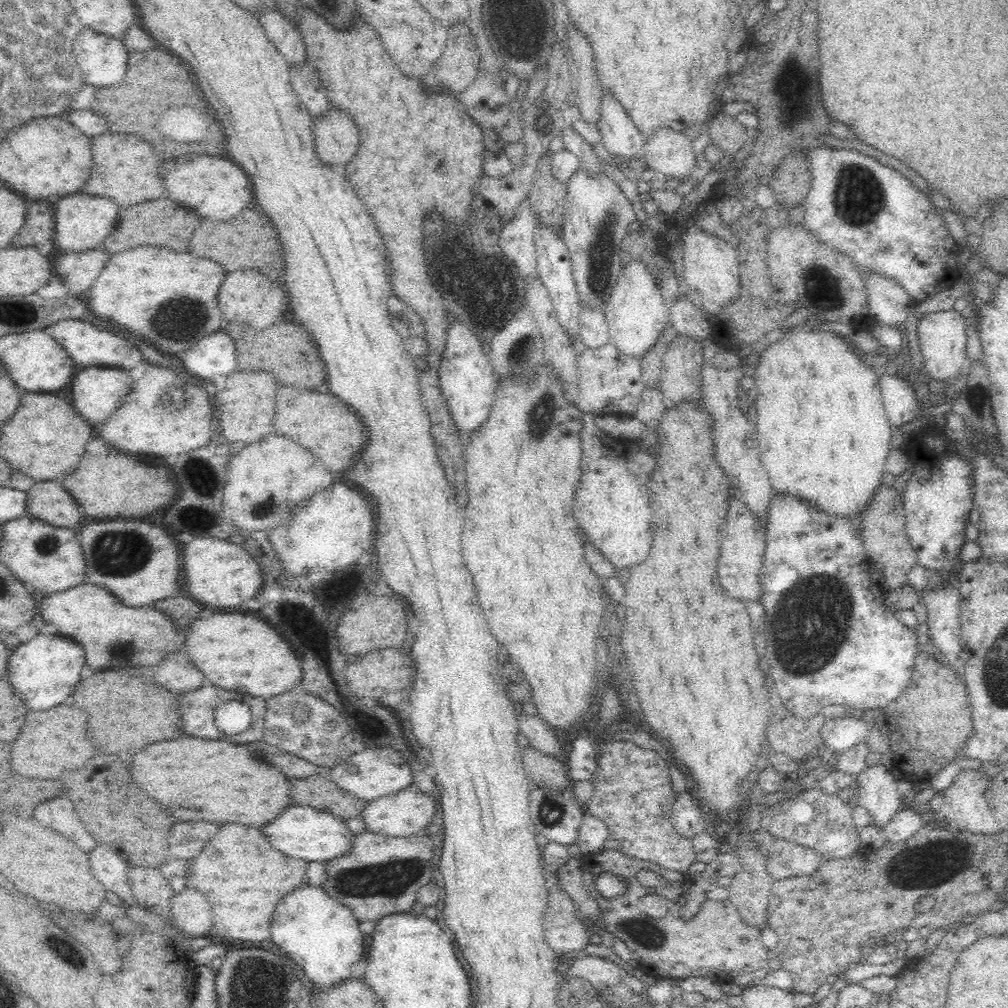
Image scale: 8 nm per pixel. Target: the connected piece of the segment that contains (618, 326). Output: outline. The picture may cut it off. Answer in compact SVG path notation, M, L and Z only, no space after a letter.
M634 254L634 260L623 268L618 284L614 287L609 303L605 306L605 318L609 328L609 342L625 355L640 359L655 346L658 336L671 324L669 307L660 295L657 281L647 271L647 266Z

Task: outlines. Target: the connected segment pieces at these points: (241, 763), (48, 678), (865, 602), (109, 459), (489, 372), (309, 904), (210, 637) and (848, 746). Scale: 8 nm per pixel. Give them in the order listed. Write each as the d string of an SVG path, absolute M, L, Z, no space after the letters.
M178 738L162 740L146 746L128 762L128 770L150 798L158 800L178 822L206 820L206 822L240 822L262 826L274 820L290 800L288 778L274 766L250 756L246 746L228 744L220 740Z
M58 634L36 635L28 642L20 643L7 661L2 677L16 688L20 698L30 706L30 710L50 710L62 704L76 684L80 682L80 670L83 671L84 647L68 637Z
M776 493L772 497L768 511L767 546L763 566L760 570L760 585L762 586L760 603L766 611L766 626L770 636L766 641L764 663L768 666L770 672L772 691L777 695L777 699L782 702L783 706L799 719L808 719L814 715L819 715L825 706L830 705L842 708L846 706L847 712L857 708L864 712L866 710L885 709L908 686L916 668L916 658L925 651L925 648L918 643L918 631L900 623L894 617L894 611L885 605L883 589L877 583L875 568L867 556L859 530L858 524L851 524L847 518L829 516L828 513L824 513L800 499L780 495L780 493Z
M96 436L87 442L78 470L66 476L62 486L94 519L139 519L169 504L175 497L177 488L168 468L168 465L154 468L140 464L134 456L124 456L108 448L108 444Z
M459 321L449 324L445 351L438 369L439 385L452 423L464 442L489 419L496 396L498 380L480 346L481 342L470 327Z
M304 884L288 892L284 900L278 902L270 934L274 944L278 944L306 972L309 985L330 987L340 980L351 978L348 967L364 956L364 934L358 929L359 923L352 909L334 900L321 886Z
M212 614L196 620L186 630L183 653L205 679L224 690L266 699L290 692L300 682L301 670L294 650L272 626L254 616Z
M844 717L827 719L821 728L822 746L830 752L837 752L845 756L852 748L864 743L869 733L869 725L862 719Z

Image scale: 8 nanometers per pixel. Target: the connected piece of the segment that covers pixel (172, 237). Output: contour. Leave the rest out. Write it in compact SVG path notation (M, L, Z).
M158 198L152 202L130 206L126 210L122 208L118 226L108 234L102 250L108 254L116 254L116 252L122 252L122 250L128 250L134 246L142 246L142 244L160 244L160 246L168 246L170 250L176 250L176 252L186 252L192 232L198 228L198 224L200 224L200 218L194 212L188 212L182 206L176 206L168 198Z

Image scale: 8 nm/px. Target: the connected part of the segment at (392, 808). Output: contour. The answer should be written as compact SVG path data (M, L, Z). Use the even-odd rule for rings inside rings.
M413 787L392 793L391 795L381 796L376 800L371 800L366 805L364 811L359 816L364 825L366 825L366 831L393 837L426 834L422 830L428 829L426 826L432 820L435 806L438 806L433 797L421 793Z

